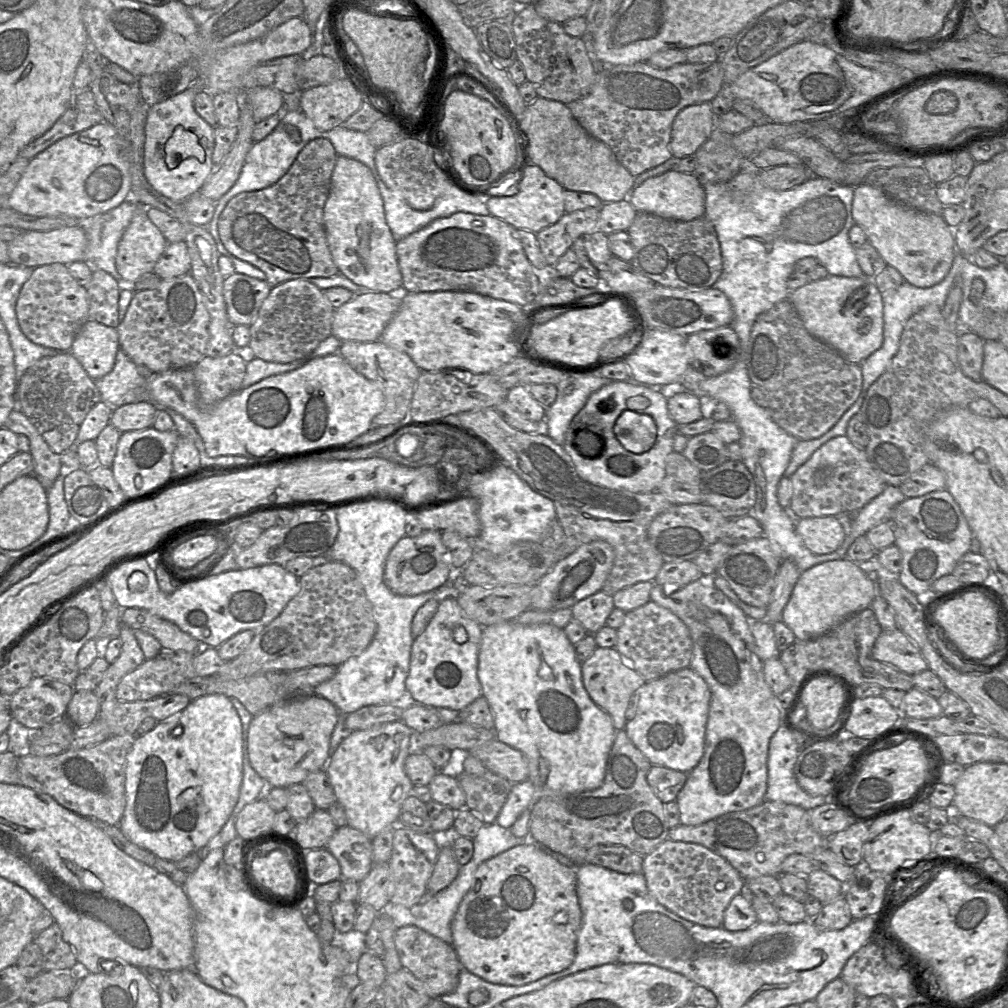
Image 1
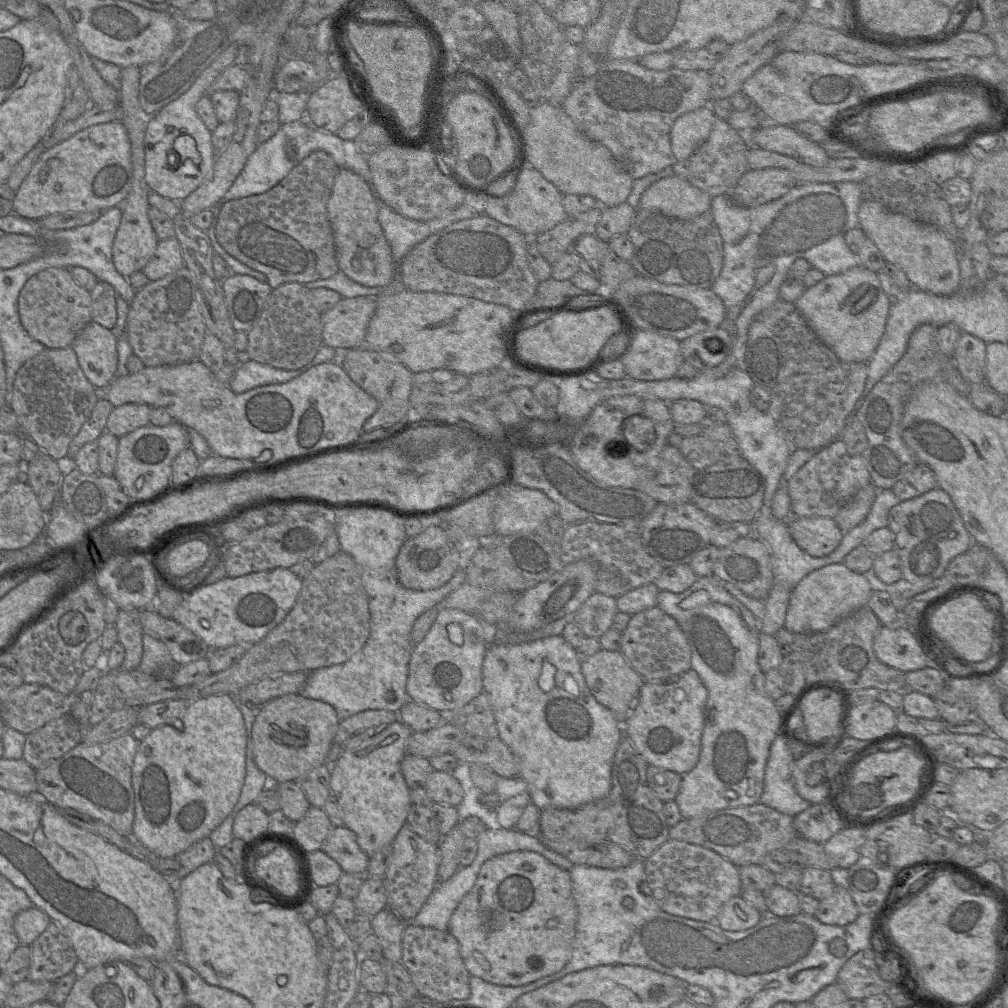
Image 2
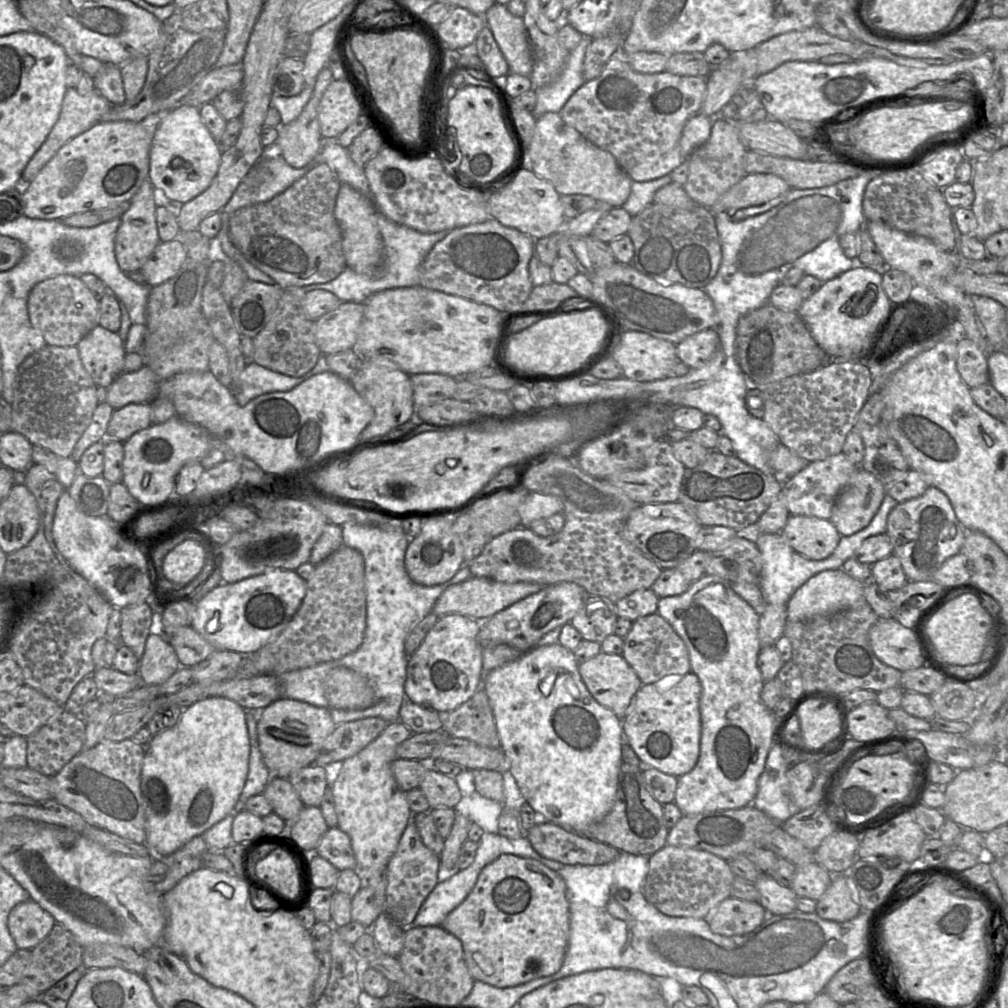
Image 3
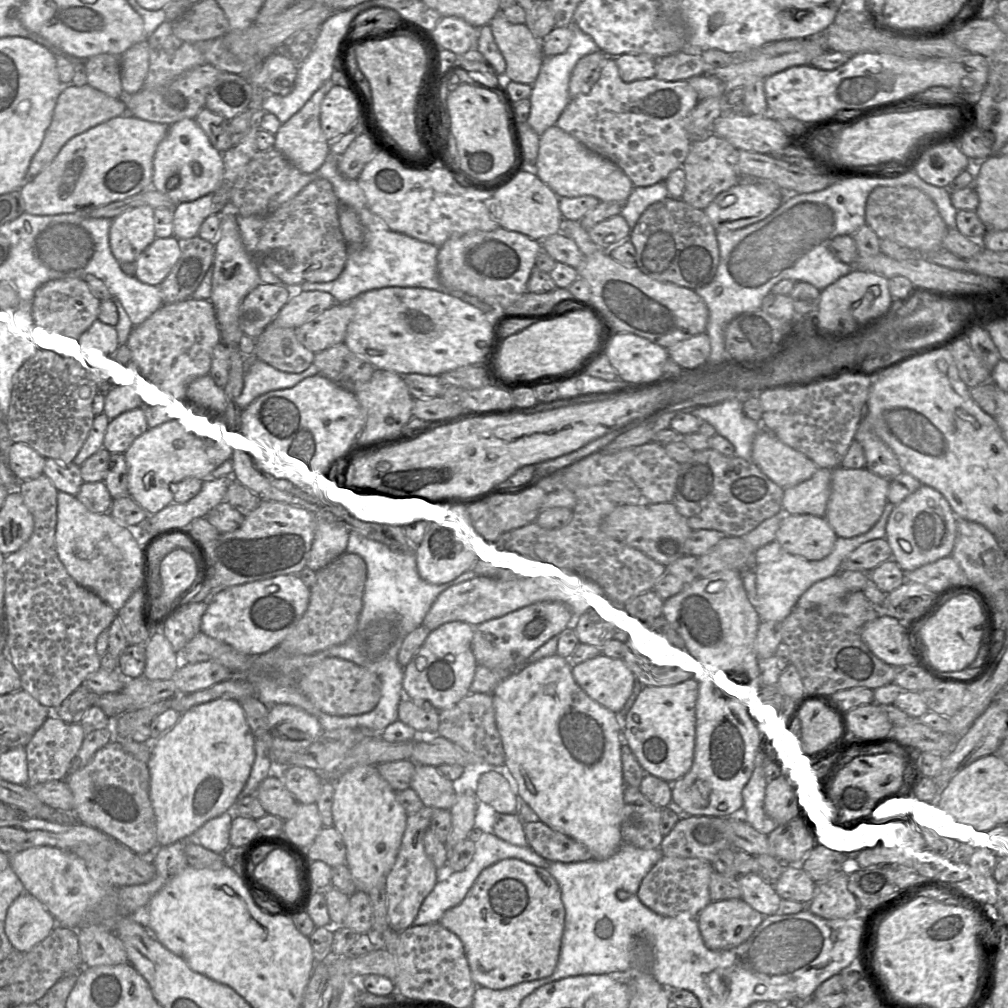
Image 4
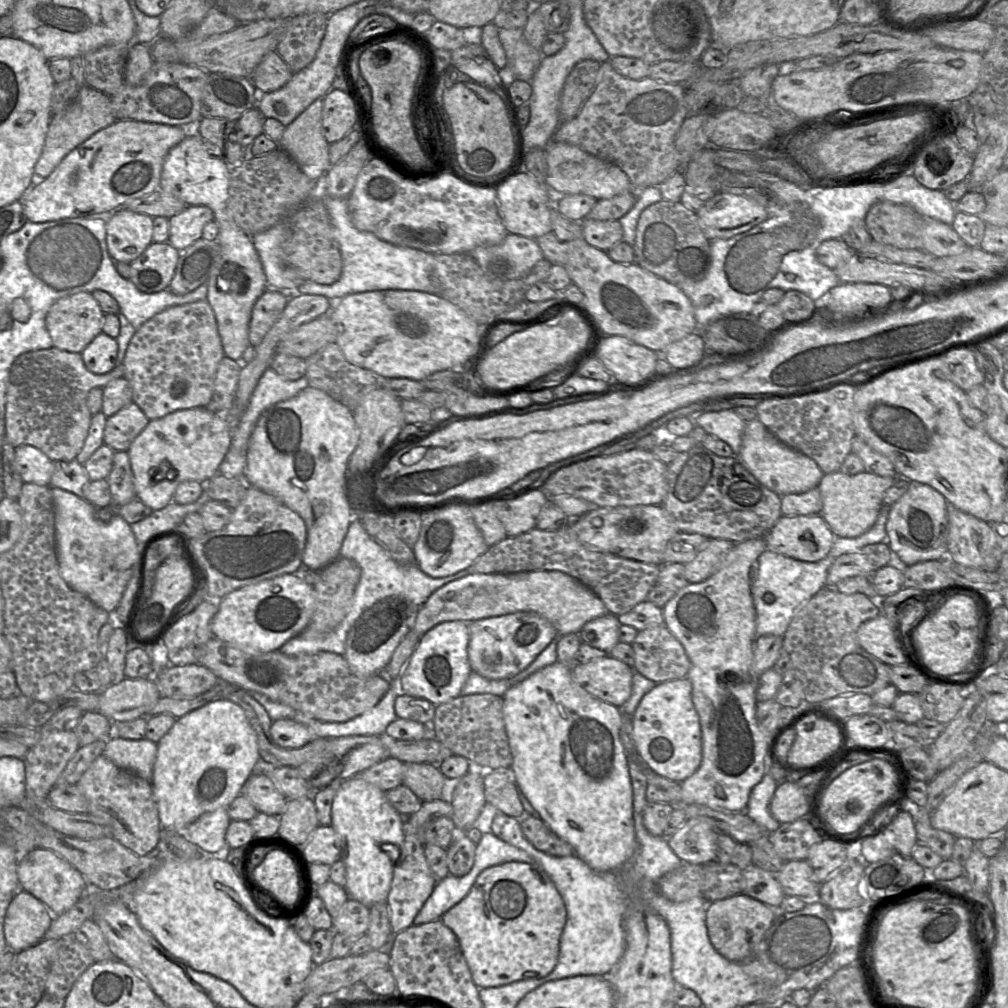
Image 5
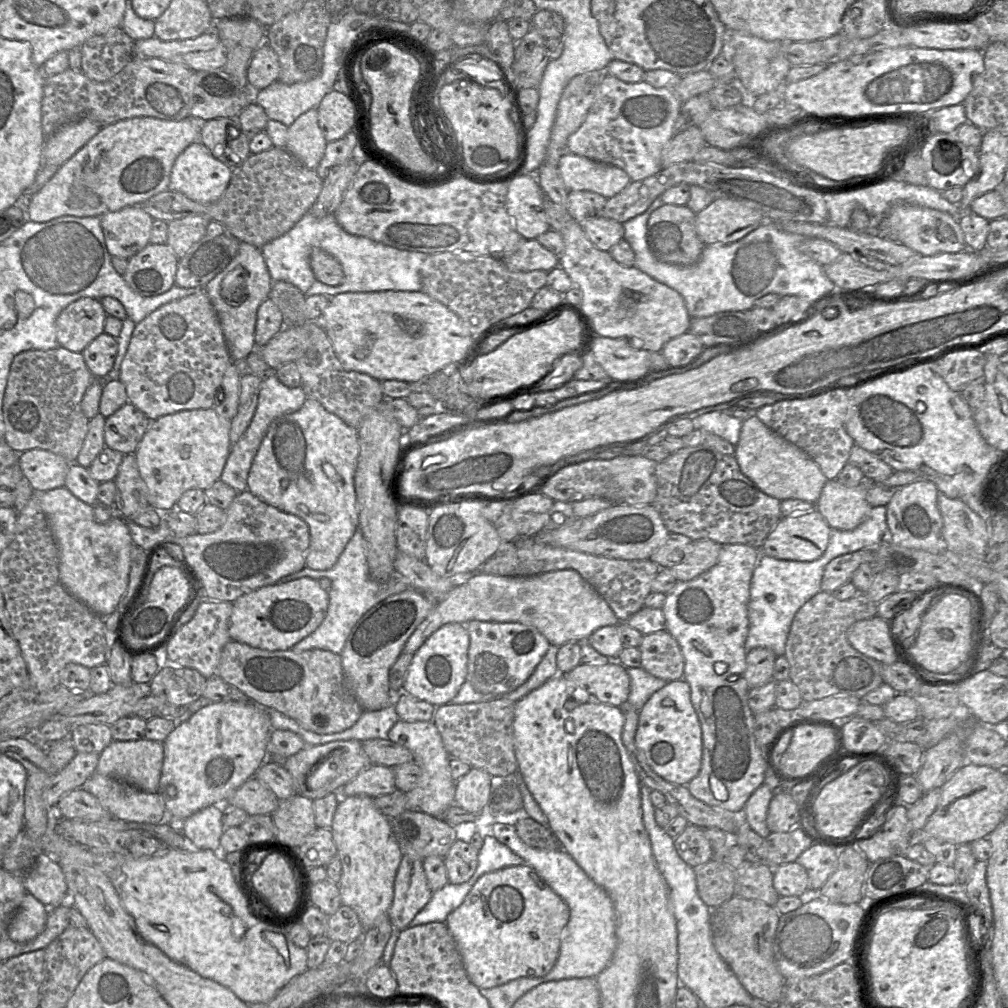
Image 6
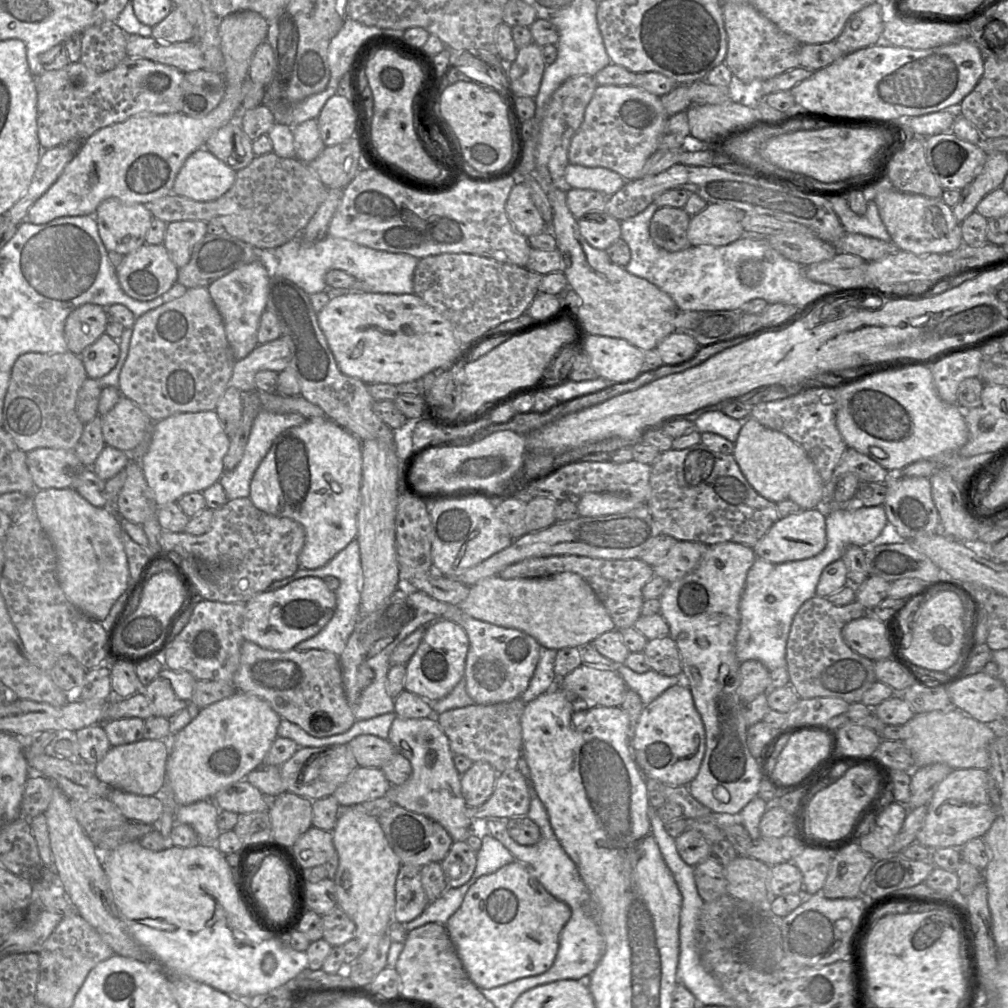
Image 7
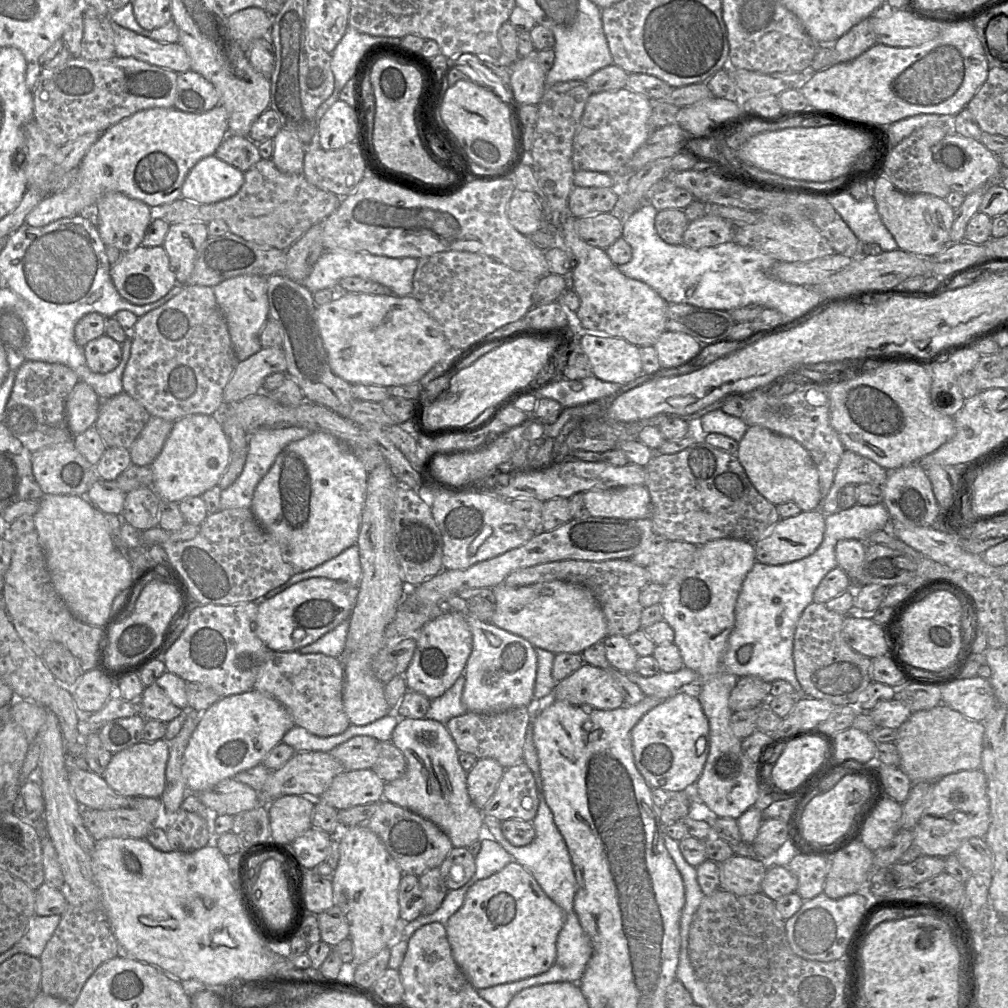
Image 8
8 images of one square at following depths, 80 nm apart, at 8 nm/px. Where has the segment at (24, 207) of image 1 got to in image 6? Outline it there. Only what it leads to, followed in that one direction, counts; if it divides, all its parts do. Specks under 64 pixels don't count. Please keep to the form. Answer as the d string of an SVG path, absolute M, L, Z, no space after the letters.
M140 116L117 121L102 129L77 153L59 167L56 174L34 195L27 205L27 218L36 223L48 222L62 216L89 217L140 205L152 196L168 190L170 173L177 156L199 140L201 121L189 117L180 121Z

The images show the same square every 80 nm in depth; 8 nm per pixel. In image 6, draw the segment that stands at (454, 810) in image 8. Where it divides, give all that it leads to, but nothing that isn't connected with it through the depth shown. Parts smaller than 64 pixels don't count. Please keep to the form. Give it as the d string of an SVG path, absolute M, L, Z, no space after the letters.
M398 719L388 733L388 739L406 747L413 755L413 761L422 769L422 777L417 787L406 793L406 810L415 810L433 817L443 813L455 804L455 784L449 767L447 753L441 735L435 724L430 722L407 722Z

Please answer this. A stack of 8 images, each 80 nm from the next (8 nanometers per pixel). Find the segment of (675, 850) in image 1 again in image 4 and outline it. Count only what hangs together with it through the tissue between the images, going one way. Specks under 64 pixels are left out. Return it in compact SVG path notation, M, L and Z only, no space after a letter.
M663 856L641 882L638 897L651 910L664 915L700 913L712 900L714 864L699 857Z

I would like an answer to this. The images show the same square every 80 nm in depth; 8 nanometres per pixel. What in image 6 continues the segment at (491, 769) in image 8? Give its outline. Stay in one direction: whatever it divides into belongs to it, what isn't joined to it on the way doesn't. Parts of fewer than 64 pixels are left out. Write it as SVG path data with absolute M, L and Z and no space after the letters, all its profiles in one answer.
M471 768L456 781L455 804L469 813L480 813L492 797L495 779L487 772Z

